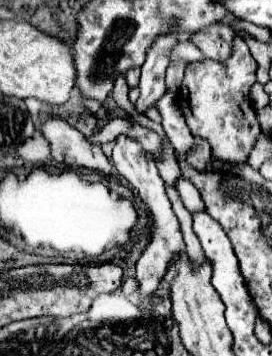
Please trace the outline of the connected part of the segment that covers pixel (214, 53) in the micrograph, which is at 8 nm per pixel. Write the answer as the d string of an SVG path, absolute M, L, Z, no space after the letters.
M222 21L212 23L210 27L204 27L202 31L196 31L194 35L190 35L190 39L194 39L194 43L198 43L198 49L208 59L218 59L218 61L224 61L230 55L234 37L236 37L236 33Z

